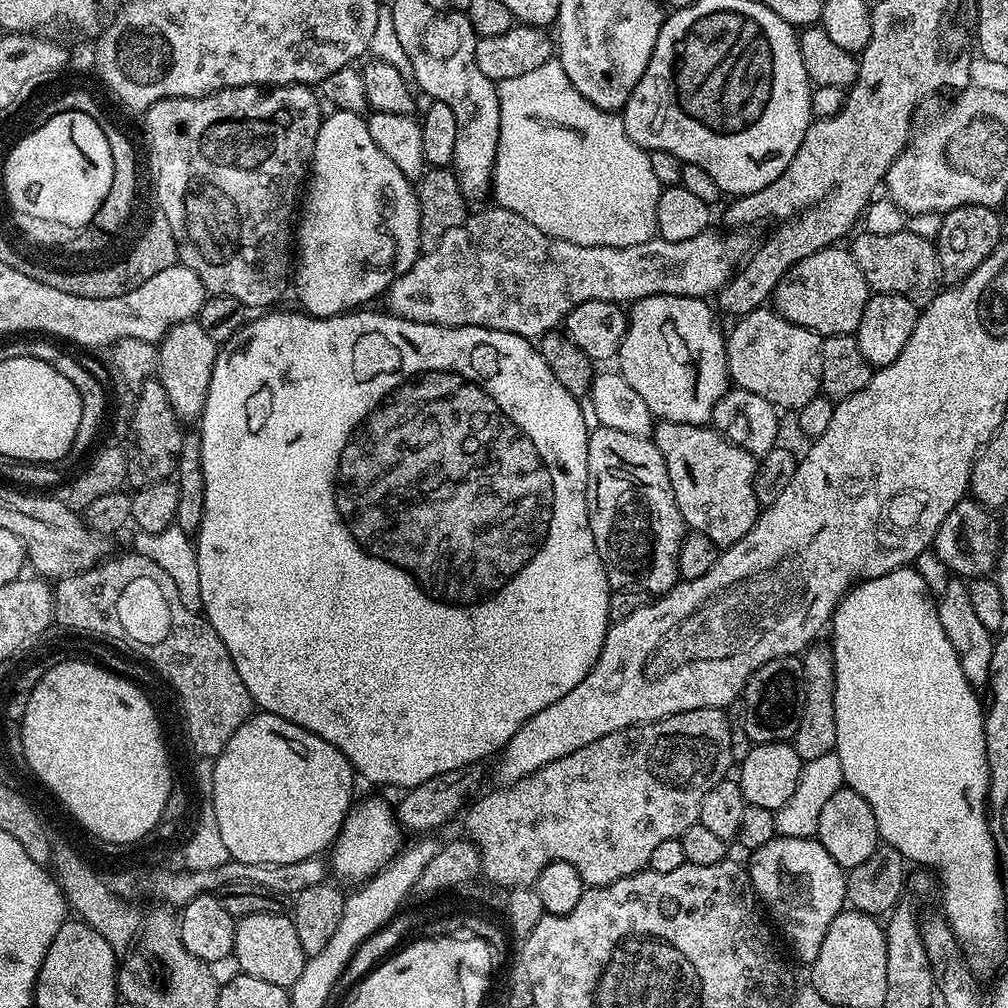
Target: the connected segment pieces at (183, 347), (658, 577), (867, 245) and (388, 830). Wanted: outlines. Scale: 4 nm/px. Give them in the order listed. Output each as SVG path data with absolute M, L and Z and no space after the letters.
M199 319L187 320L174 325L159 341L158 379L174 406L174 414L182 422L199 421L206 406L206 394L210 390L210 378L214 374L218 346L206 330L202 330Z
M593 428L588 437L588 521L598 546L598 554L608 575L608 587L625 588L631 592L641 587L645 593L659 598L670 591L680 580L679 550L686 535L686 525L674 502L670 474L666 462L651 439L634 438L622 430Z
M867 230L861 233L851 237L850 251L869 289L873 293L897 292L914 302L917 310L923 310L942 288L935 243L907 230L894 234L874 234Z
M376 796L370 797L369 800L357 799L348 809L348 817L344 819L344 825L340 827L340 834L336 837L334 847L331 849L331 852L333 851L332 860L330 859L331 871L335 875L337 872L344 880L366 881L371 876L377 876L402 851L405 844L406 833L400 823L396 821L396 814L391 803L388 805L386 801L379 800Z

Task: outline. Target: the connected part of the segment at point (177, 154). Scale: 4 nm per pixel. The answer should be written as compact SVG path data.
M251 84L250 86L242 86L241 88L223 88L217 92L212 92L208 96L195 96L194 98L166 98L154 102L143 113L144 116L144 136L146 145L154 153L154 160L157 163L158 171L160 172L159 179L156 182L156 196L161 202L163 210L167 215L167 221L170 222L170 227L174 232L174 240L177 243L177 254L179 256L179 263L186 265L190 270L194 270L194 274L198 274L198 278L202 278L204 283L205 293L213 296L229 296L230 298L238 298L238 302L242 302L245 308L249 310L268 310L276 304L284 296L284 291L289 291L290 277L294 272L294 217L298 212L298 201L302 196L302 189L305 187L306 181L310 176L310 169L312 166L312 155L314 154L314 142L318 138L318 130L320 129L321 117L319 114L319 100L320 96L307 84L278 84L275 86L257 86Z

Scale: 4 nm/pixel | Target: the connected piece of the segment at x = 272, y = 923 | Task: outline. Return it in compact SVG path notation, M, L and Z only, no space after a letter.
M254 913L237 919L232 956L243 975L262 978L262 982L274 982L274 986L289 990L298 982L306 959L291 915L278 913Z

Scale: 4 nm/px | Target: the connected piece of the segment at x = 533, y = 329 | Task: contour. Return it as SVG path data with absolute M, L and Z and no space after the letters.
M502 206L495 207L488 208L485 212L473 211L462 226L454 226L454 230L450 230L442 238L442 242L438 242L438 246L433 252L426 252L419 256L411 270L399 276L388 287L386 293L386 301L388 300L388 305L386 305L387 311L393 316L402 317L404 320L413 320L414 322L422 322L423 324L441 324L447 328L474 326L475 328L489 328L490 330L509 332L510 334L518 334L519 336L527 336L529 338L539 338L545 336L548 332L559 329L564 317L570 314L570 310L574 310L574 306L582 306L582 302L594 302L597 300L598 302L614 302L615 304L624 306L629 302L635 302L642 298L650 298L658 294L708 298L711 297L711 292L712 295L719 293L720 289L734 275L732 252L728 249L727 242L715 230L703 232L694 238L686 238L686 242L670 242L669 240L653 238L646 242L638 242L638 246L626 246L625 248L619 248L618 246L590 246L586 242L575 244L574 242L566 242L565 240L548 236L542 230L538 230L538 226L526 222L526 218L522 218L522 214L514 214Z

